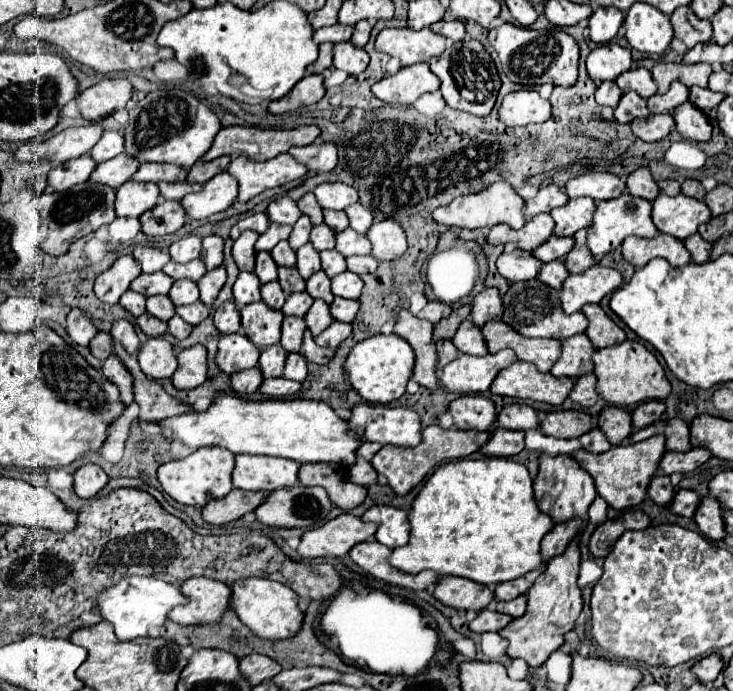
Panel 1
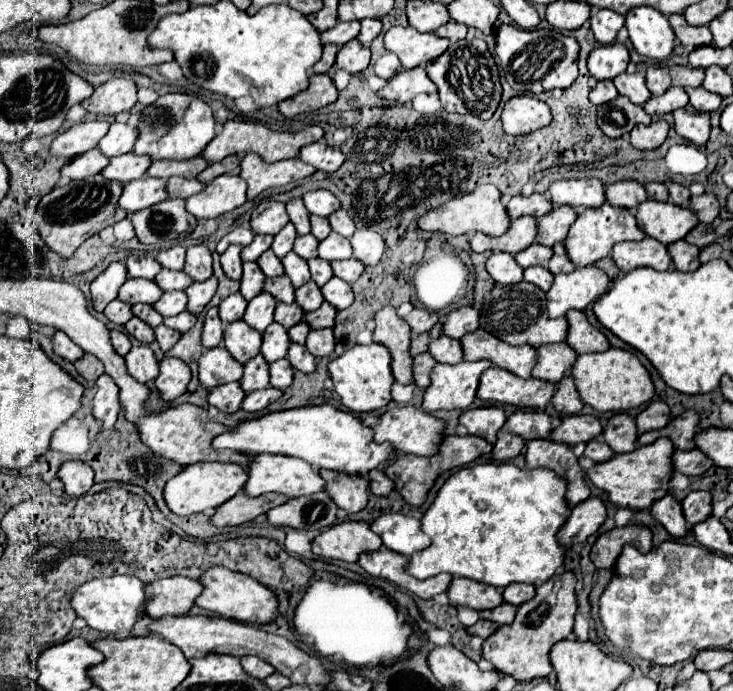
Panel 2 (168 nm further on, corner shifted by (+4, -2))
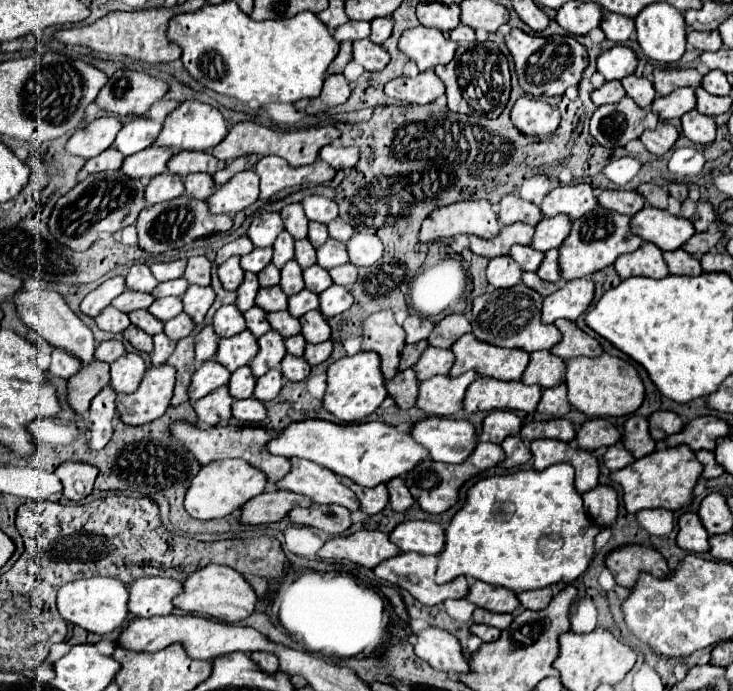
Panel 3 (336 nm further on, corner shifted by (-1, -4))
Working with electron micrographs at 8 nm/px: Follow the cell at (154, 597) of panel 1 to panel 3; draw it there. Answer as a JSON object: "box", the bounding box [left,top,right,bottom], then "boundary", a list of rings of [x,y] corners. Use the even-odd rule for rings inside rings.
{"box":[58,578,130,634],"boundary":[[[82,578],[68,582],[60,588],[58,592],[58,612],[66,622],[72,622],[76,626],[82,626],[88,632],[96,634],[108,634],[114,630],[120,630],[126,622],[126,616],[130,614],[128,610],[128,598],[130,590],[128,584],[116,580],[116,578]]]}

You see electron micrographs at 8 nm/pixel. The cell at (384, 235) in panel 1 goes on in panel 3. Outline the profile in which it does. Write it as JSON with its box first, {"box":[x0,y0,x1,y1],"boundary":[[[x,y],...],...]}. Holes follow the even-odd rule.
{"box":[348,232,384,266],"boundary":[[[356,232],[350,240],[348,240],[348,254],[350,254],[350,262],[354,266],[374,266],[382,254],[384,254],[384,246],[380,242],[378,236],[374,234],[362,234]]]}

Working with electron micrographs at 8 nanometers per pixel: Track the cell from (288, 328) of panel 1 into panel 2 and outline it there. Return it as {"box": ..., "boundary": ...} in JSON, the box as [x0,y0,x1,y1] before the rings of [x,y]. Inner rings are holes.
{"box":[261,322,289,362],"boundary":[[[273,322],[265,332],[263,332],[263,344],[261,344],[261,354],[267,362],[275,362],[279,358],[287,356],[287,348],[289,348],[289,338],[287,338],[287,330],[283,326],[279,326],[277,322]]]}

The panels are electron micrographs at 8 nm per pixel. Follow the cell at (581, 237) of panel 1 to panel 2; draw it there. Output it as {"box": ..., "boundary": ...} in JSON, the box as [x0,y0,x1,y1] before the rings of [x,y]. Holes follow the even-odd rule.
{"box":[549,242,575,274],"boundary":[[[559,242],[559,244],[555,244],[553,246],[553,258],[549,260],[549,272],[551,274],[561,274],[561,272],[571,272],[575,266],[571,264],[571,260],[567,258],[567,254],[565,254],[565,248],[563,248],[563,244]]]}

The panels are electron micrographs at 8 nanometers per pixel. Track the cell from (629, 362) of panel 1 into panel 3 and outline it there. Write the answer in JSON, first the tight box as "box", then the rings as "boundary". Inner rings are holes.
{"box":[566,354,644,418],"boundary":[[[602,354],[598,358],[572,358],[566,362],[568,402],[590,418],[602,416],[628,416],[636,412],[644,400],[644,384],[634,364]]]}

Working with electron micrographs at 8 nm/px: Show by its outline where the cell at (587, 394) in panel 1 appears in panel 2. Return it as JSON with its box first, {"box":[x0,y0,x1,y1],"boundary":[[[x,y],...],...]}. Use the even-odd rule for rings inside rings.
{"box":[551,378,583,414],"boundary":[[[563,378],[557,388],[555,388],[555,394],[551,398],[551,404],[557,412],[563,412],[563,414],[577,414],[581,408],[583,408],[583,402],[579,400],[579,394],[575,390],[575,384],[573,384],[573,378]]]}

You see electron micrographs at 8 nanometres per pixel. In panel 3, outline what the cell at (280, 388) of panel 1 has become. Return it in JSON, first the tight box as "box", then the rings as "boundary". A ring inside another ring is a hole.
{"box":[232,396,266,422],"boundary":[[[254,396],[236,400],[232,404],[232,416],[242,422],[262,422],[266,418],[266,404]]]}

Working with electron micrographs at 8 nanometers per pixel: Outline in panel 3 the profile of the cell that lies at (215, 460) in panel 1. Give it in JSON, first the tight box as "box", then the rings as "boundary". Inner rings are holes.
{"box":[184,460,266,520],"boundary":[[[244,460],[212,462],[212,464],[204,466],[200,470],[200,474],[194,476],[194,480],[184,496],[184,508],[192,518],[198,518],[198,520],[224,518],[230,512],[242,508],[250,498],[264,492],[264,486],[266,486],[264,474]]]}

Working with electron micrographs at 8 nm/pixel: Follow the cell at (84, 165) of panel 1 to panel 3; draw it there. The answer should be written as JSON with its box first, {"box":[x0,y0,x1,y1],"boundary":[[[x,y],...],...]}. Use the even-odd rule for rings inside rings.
{"box":[82,148,124,174],"boundary":[[[108,148],[108,150],[104,150],[102,154],[98,154],[98,156],[90,158],[90,160],[86,160],[82,172],[84,172],[84,174],[92,174],[92,172],[104,172],[104,170],[120,170],[122,160],[124,160],[124,156],[120,156],[118,150]]]}

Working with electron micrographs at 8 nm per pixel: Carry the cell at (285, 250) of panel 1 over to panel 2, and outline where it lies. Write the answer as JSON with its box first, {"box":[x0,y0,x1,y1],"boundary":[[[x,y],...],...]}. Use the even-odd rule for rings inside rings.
{"box":[257,250,283,278],"boundary":[[[265,250],[261,254],[261,258],[257,260],[259,268],[263,270],[263,274],[267,278],[273,278],[273,276],[283,276],[283,266],[281,266],[281,260],[271,252],[271,250]]]}

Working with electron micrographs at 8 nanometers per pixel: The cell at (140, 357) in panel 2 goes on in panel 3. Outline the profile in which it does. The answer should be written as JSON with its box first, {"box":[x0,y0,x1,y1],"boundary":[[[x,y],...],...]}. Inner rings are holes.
{"box":[110,352,146,392],"boundary":[[[126,352],[110,366],[110,384],[116,392],[136,392],[146,372],[146,364],[138,352]]]}

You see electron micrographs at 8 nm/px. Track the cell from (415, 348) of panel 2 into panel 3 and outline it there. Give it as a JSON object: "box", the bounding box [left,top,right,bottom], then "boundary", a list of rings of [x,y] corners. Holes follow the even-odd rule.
{"box":[400,344,422,370],"boundary":[[[408,344],[402,352],[402,360],[400,360],[400,370],[406,370],[410,366],[414,366],[422,356],[422,348],[418,344]]]}

